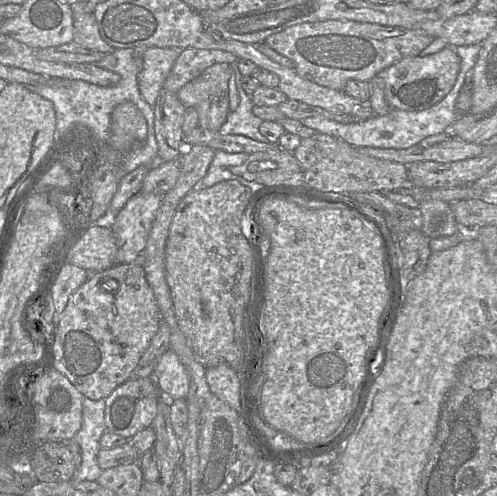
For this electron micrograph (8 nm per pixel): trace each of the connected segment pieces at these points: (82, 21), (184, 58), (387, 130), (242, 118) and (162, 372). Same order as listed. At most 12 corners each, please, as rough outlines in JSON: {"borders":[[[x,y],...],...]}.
{"borders":[[[73,7],[73,41],[89,50],[113,52],[101,38],[94,14]],[[183,49],[163,88],[178,93],[216,63],[237,57],[219,49]],[[481,43],[454,47],[451,91],[422,111],[391,110],[358,123],[301,120],[355,147],[406,149],[447,132]],[[237,87],[239,105],[230,111],[218,133],[268,142],[254,103]],[[165,352],[153,380],[170,401],[186,399],[189,377],[177,354]]]}

